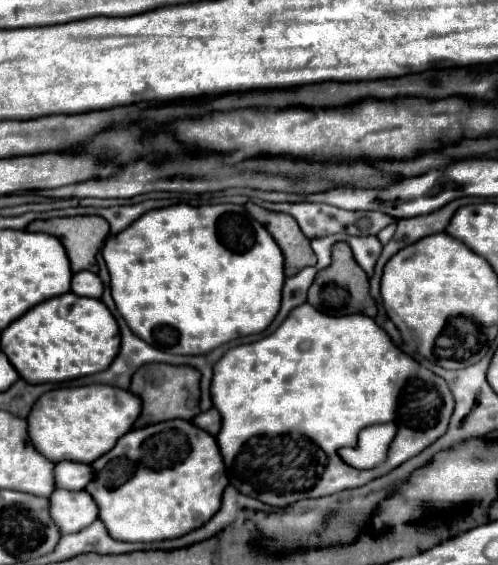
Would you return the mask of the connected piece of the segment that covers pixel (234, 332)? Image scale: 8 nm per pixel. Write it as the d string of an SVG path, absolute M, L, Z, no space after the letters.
M178 203L148 211L118 235L112 235L102 249L102 257L110 271L110 289L120 315L140 339L172 355L204 355L242 335L260 333L280 309L282 251L242 205L192 207Z

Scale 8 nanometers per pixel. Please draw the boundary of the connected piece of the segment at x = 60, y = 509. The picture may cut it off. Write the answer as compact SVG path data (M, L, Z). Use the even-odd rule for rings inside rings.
M54 491L50 495L50 517L62 535L78 533L98 519L94 501L86 491Z

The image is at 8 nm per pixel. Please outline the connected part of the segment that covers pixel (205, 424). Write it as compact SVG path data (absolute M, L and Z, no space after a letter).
M212 407L210 411L206 413L200 413L192 419L192 423L198 427L198 429L204 429L206 433L210 435L216 435L218 429L220 429L220 417L218 417L218 411Z

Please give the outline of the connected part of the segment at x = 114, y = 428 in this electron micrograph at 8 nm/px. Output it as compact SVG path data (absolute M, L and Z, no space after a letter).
M110 385L60 387L44 393L28 413L28 437L34 449L52 463L92 463L132 429L140 411L138 399L124 389Z

